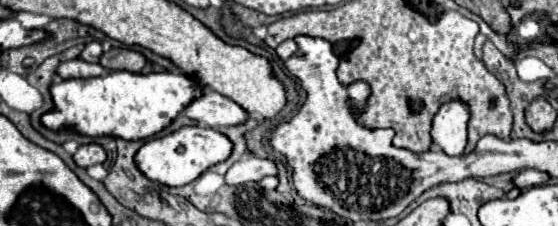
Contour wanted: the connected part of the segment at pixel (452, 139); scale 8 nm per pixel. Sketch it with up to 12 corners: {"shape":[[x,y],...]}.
{"shape":[[444,103],[432,119],[432,143],[446,155],[466,147],[468,107]]}

